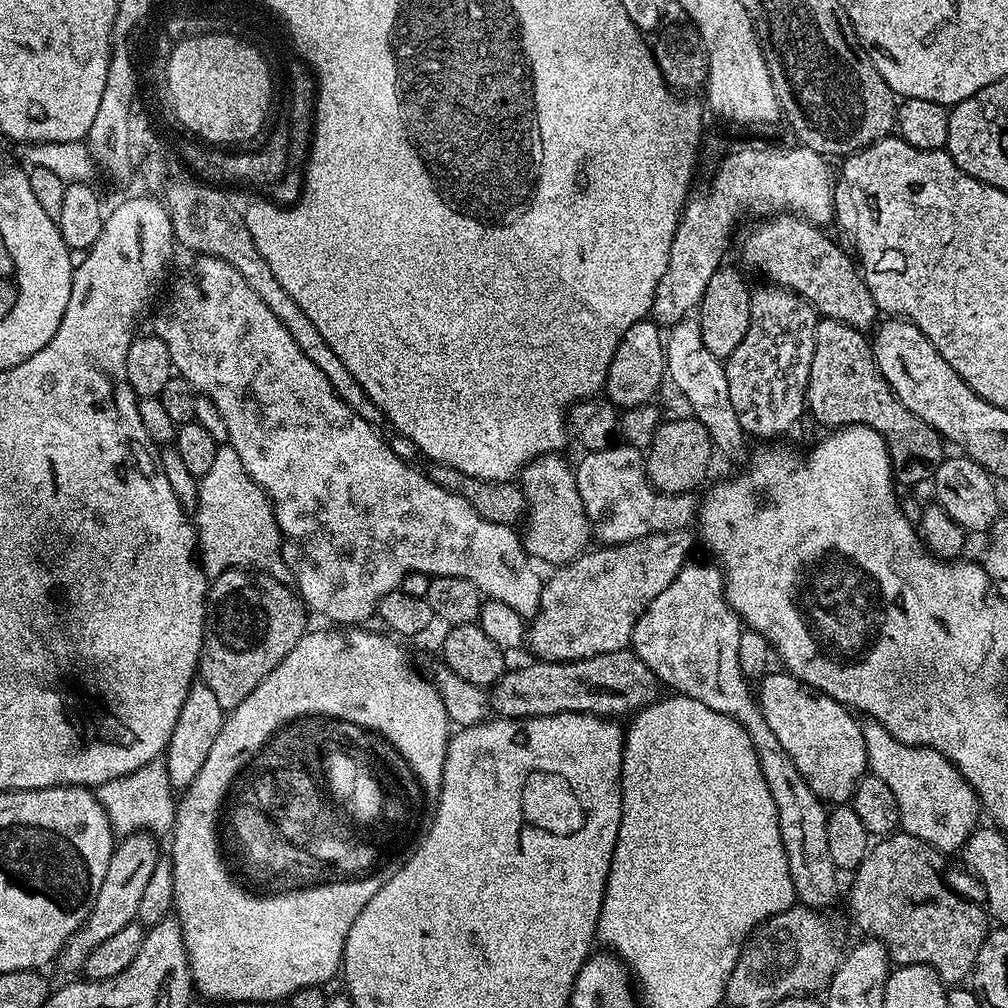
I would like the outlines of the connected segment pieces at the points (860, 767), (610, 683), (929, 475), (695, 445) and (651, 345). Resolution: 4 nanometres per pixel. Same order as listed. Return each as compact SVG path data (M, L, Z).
M787 670L779 671L769 671L758 684L760 685L758 703L766 718L766 726L774 730L774 738L778 738L778 742L782 742L782 750L786 750L790 758L794 758L794 766L798 766L798 774L806 778L806 786L814 790L819 800L832 806L847 805L852 799L856 784L868 772L866 742L862 738L861 721L859 719L856 721L857 717L834 698L802 683L797 676L793 676Z
M631 650L570 662L536 660L531 663L521 668L509 667L500 681L491 685L490 708L497 717L526 720L530 716L588 712L592 716L621 718L656 703L662 692L662 685L650 666Z
M817 319L806 408L818 423L829 424L827 427L832 430L843 428L845 424L865 424L875 430L886 442L897 485L931 481L946 457L946 444L940 433L906 410L886 378L882 378L869 337L837 320Z
M695 418L688 420L665 419L660 429L654 434L652 444L646 449L644 469L648 480L659 492L677 496L680 492L697 491L700 483L709 479L706 466L710 466L711 454L714 451L711 436L705 425Z
M648 318L634 322L634 326L622 334L622 342L618 342L614 350L614 358L604 379L603 395L620 410L642 406L653 399L652 395L665 380L665 341L661 325Z

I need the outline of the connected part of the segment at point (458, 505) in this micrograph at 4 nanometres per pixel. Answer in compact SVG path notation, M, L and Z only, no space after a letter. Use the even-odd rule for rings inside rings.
M197 255L193 260L196 261L177 278L172 293L165 298L164 305L157 310L156 321L153 322L151 331L158 338L162 338L162 342L166 342L166 350L170 350L172 367L178 375L199 395L208 396L210 402L218 406L218 414L222 414L222 422L226 422L227 443L234 450L238 450L238 458L242 458L242 466L246 466L246 474L250 474L250 478L258 482L260 489L271 500L276 521L280 527L280 537L284 539L284 560L288 563L288 569L292 571L291 583L300 599L304 601L307 611L325 616L328 619L325 621L336 626L363 625L368 622L364 620L370 619L371 616L373 619L377 615L382 598L386 598L386 594L397 591L407 575L412 572L421 572L429 578L433 576L466 578L466 582L473 584L487 599L497 600L510 606L510 610L514 610L522 617L535 616L540 608L542 576L532 569L533 561L524 551L524 541L518 535L517 529L506 524L487 521L478 514L477 510L474 510L473 506L470 506L466 498L458 494L450 494L450 490L442 490L442 486L438 486L431 475L424 473L423 476L418 469L411 468L376 433L379 431L373 425L362 422L362 418L358 418L358 414L354 414L354 410L350 410L350 406L346 406L346 402L338 398L326 374L322 374L322 370L318 370L318 366L314 366L314 362L310 362L310 358L306 358L306 354L298 350L298 342L290 338L290 330L286 330L286 326L282 326L282 322L274 318L270 306L266 306L266 302L262 302L262 298L254 294L250 282L246 282L246 278L242 278L242 274L238 274L238 270L230 266L230 262L222 258L201 255Z

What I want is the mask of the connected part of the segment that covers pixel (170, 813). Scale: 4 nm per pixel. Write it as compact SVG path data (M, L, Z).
M163 759L151 760L146 766L126 774L122 778L114 778L110 782L95 789L98 802L106 810L108 821L117 837L132 836L136 832L153 834L171 833L176 824L177 797L170 782L168 766Z

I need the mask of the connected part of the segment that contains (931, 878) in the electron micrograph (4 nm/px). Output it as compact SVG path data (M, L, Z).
M906 831L877 839L863 862L854 869L856 881L848 892L848 908L853 922L864 931L863 935L879 940L888 949L893 965L925 964L934 968L941 980L960 982L975 969L978 950L982 950L982 942L990 931L990 917L979 903L963 900L948 889L947 882L940 877L940 860L941 853Z

